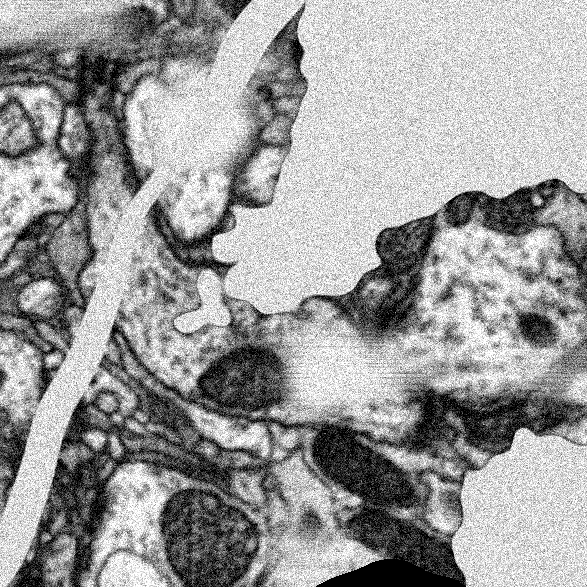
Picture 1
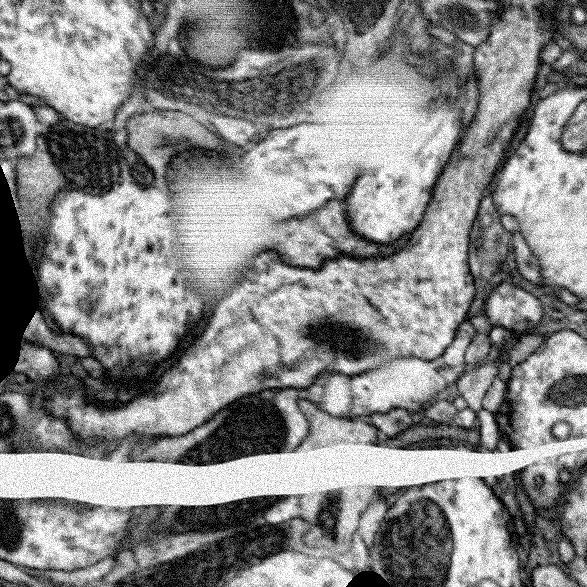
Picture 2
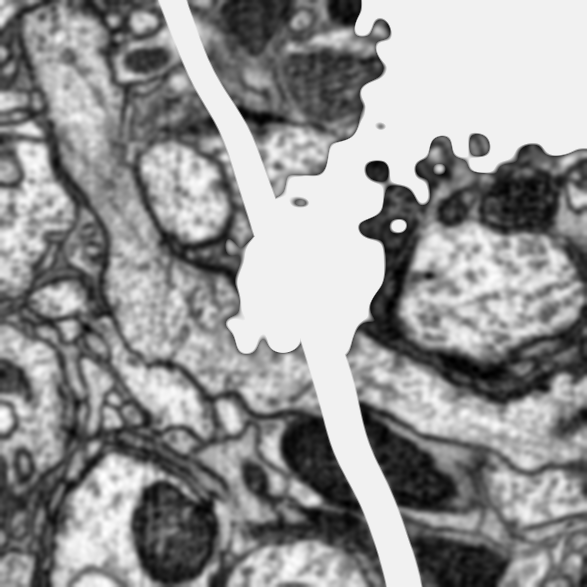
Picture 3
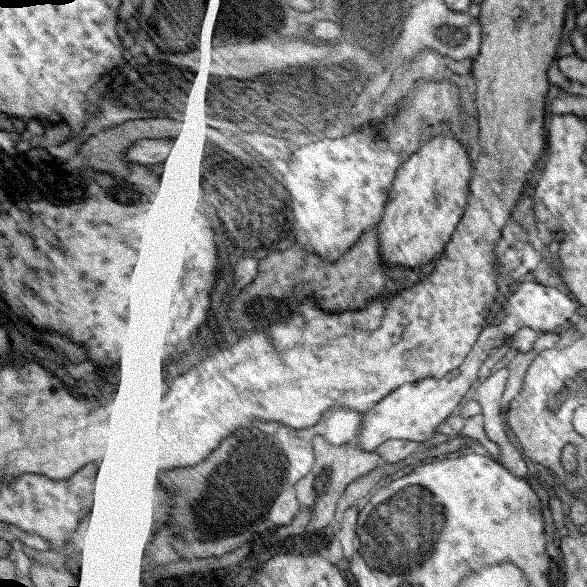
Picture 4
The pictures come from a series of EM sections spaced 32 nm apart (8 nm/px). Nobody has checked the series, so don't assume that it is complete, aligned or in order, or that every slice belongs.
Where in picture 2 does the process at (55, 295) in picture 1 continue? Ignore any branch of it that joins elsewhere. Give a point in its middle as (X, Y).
(509, 307)

